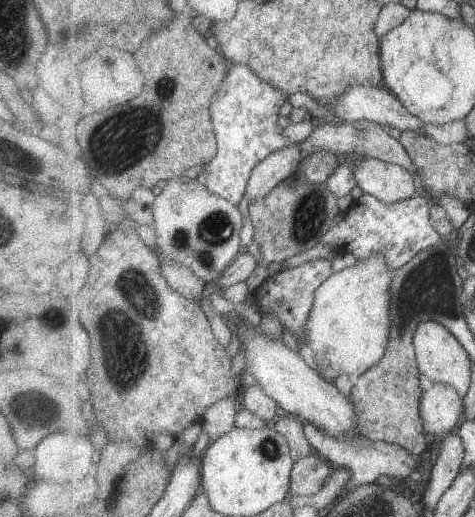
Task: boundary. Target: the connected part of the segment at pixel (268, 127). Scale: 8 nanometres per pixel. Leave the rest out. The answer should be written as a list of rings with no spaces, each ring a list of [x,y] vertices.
[[[230,65],[228,75],[218,85],[216,97],[212,99],[212,119],[215,121],[218,153],[208,165],[204,165],[204,171],[196,180],[230,203],[238,204],[242,201],[244,191],[247,191],[256,165],[264,161],[268,155],[282,151],[294,143],[288,137],[284,137],[283,129],[278,125],[280,109],[287,98],[286,93],[260,79],[256,71],[248,65]]]

